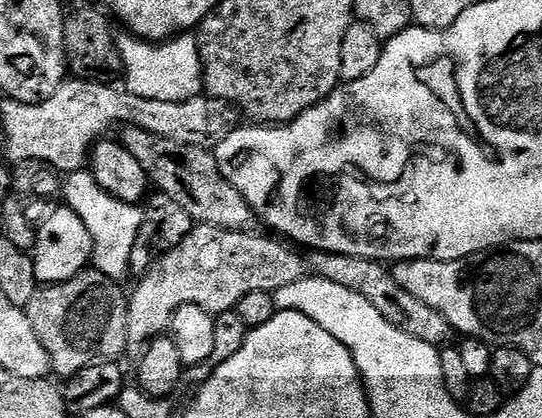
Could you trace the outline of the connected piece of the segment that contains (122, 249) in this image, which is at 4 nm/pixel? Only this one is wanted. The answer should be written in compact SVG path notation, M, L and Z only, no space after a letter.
M79 173L68 178L65 183L65 195L67 191L66 206L72 207L81 217L85 229L91 238L91 258L94 270L108 275L110 279L123 281L128 278L129 264L133 241L137 237L137 229L141 229L144 208L133 203L122 203L107 195L95 184L94 179L86 174Z

